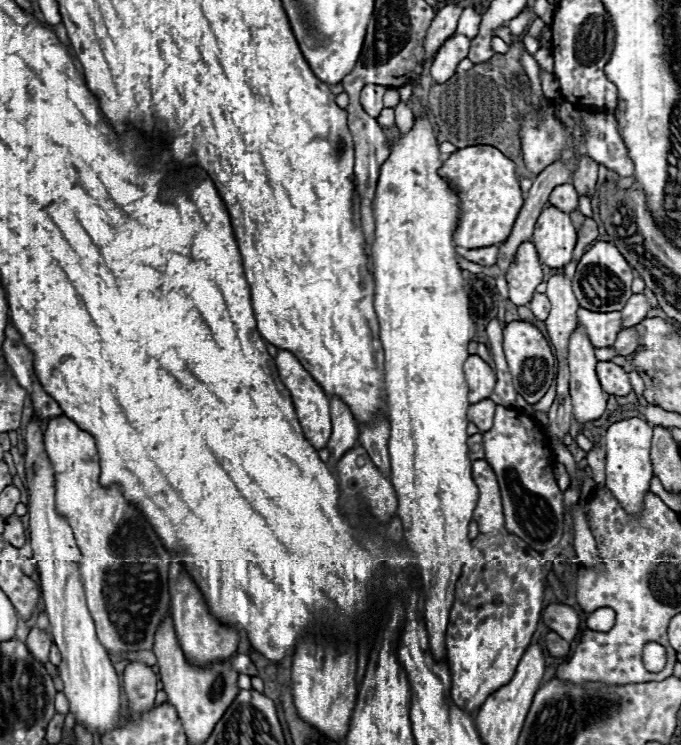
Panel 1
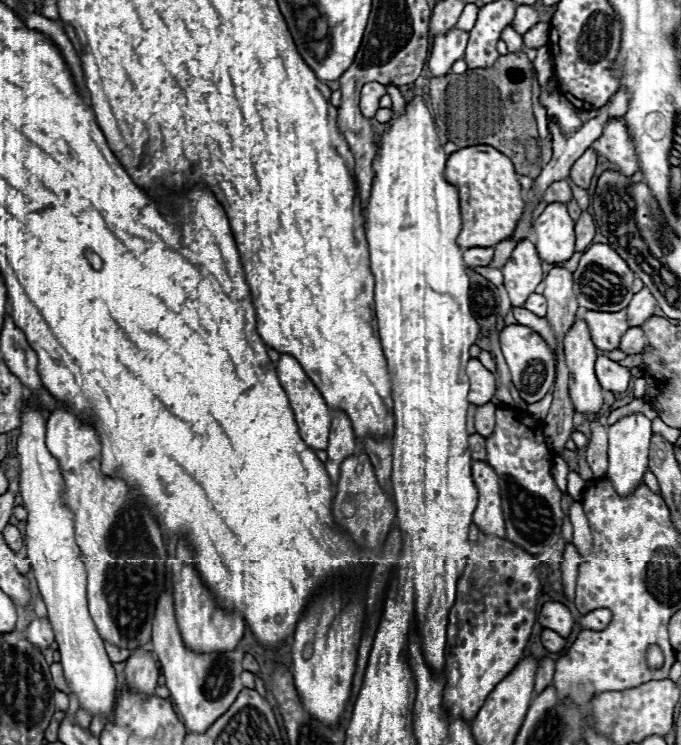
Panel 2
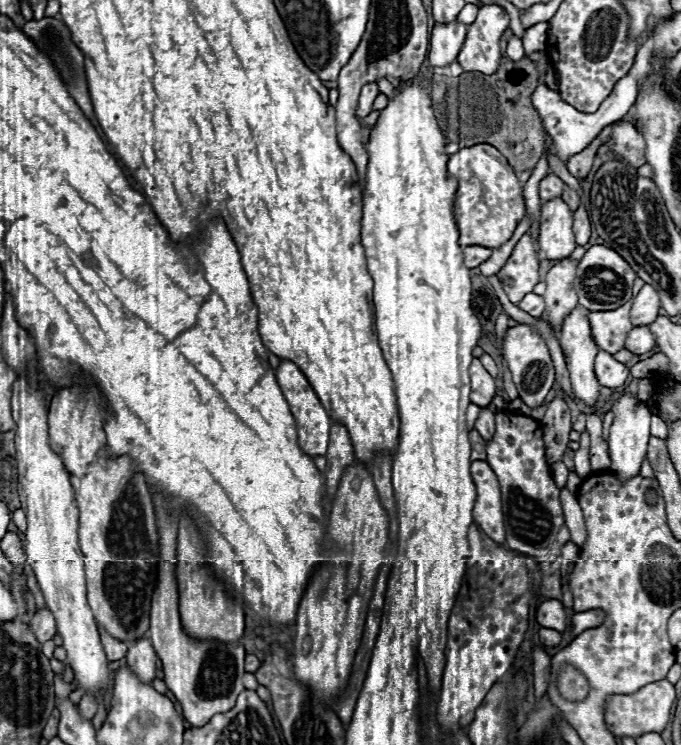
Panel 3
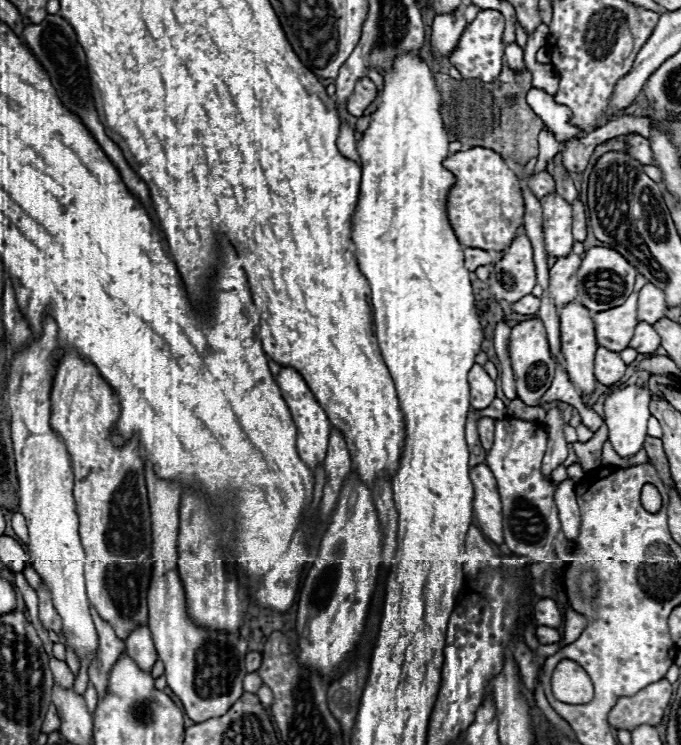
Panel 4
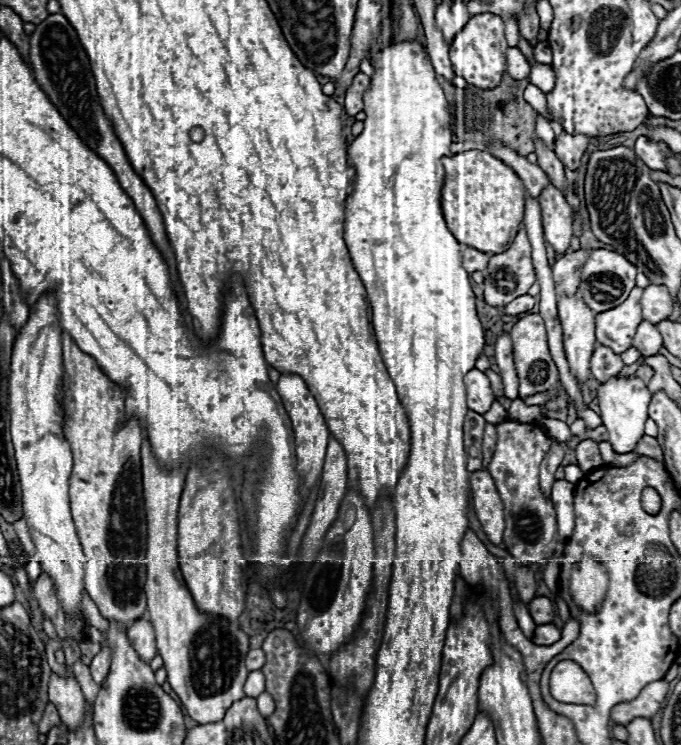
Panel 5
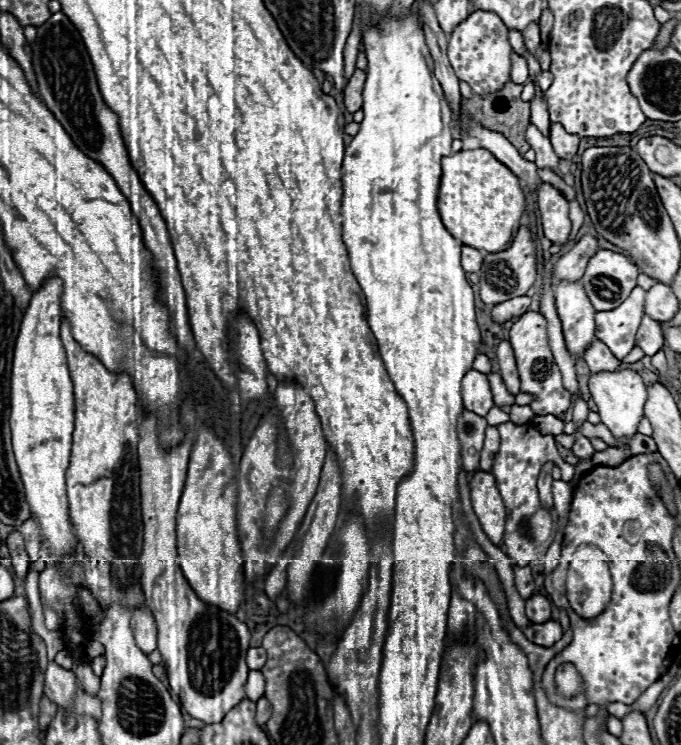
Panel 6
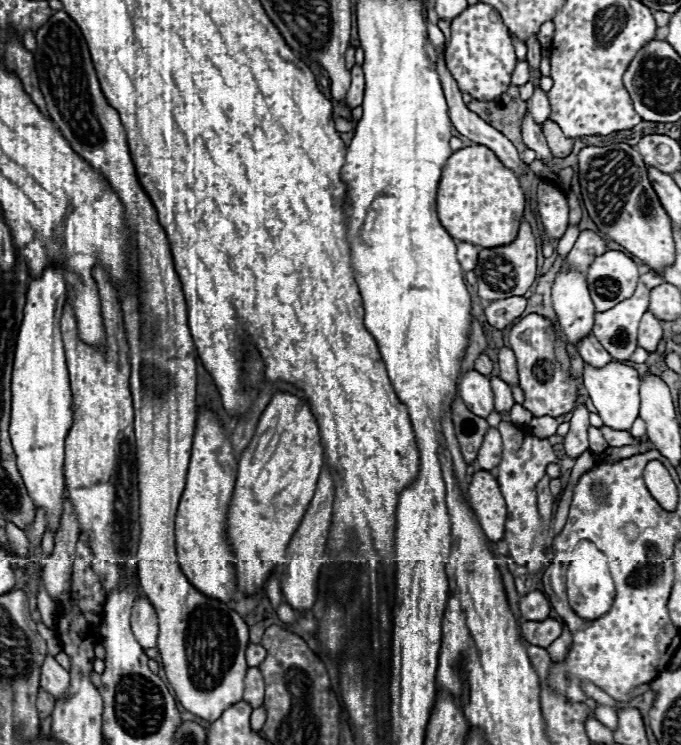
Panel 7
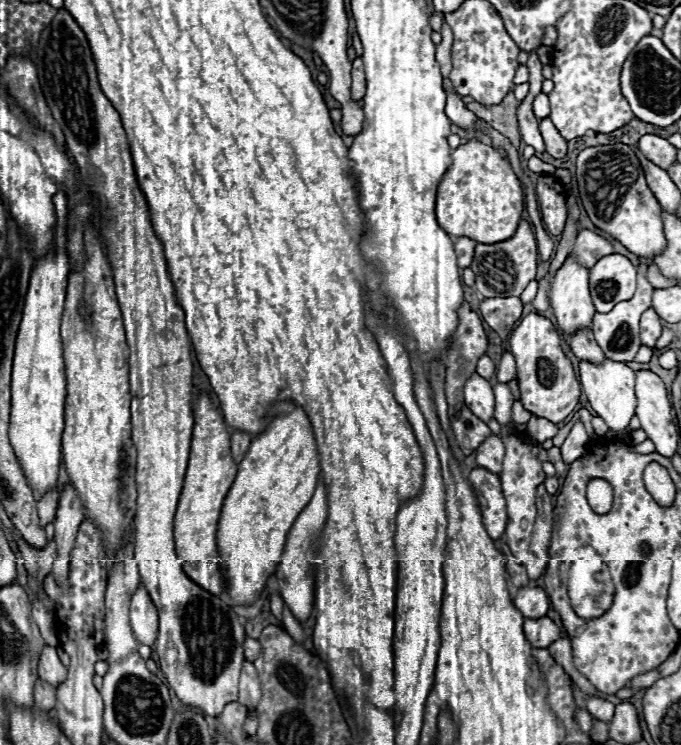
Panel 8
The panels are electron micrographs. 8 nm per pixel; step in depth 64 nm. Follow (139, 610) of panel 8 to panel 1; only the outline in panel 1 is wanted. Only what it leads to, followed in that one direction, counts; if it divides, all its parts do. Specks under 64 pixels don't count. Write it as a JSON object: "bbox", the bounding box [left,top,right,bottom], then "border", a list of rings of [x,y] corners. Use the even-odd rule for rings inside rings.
{"bbox":[124,662,158,714],"border":[[[130,662],[124,670],[124,692],[128,698],[128,708],[134,714],[146,712],[154,704],[158,692],[158,674],[152,666],[144,662]]]}

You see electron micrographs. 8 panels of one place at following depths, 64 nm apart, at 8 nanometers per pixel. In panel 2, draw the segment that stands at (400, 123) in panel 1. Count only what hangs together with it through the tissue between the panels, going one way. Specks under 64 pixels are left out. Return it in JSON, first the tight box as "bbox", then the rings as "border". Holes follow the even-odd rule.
{"bbox":[386,84,406,114],"border":[[[388,84],[386,85],[386,91],[392,99],[392,110],[396,114],[401,114],[402,112],[404,112],[406,100],[401,94],[400,90],[396,86]]]}

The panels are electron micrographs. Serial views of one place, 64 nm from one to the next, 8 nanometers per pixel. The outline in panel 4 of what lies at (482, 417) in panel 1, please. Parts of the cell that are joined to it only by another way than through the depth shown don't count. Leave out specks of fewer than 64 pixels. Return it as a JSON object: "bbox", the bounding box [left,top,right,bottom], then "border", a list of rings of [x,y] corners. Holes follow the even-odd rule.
{"bbox":[478,418,494,452],"border":[[[482,418],[480,424],[478,424],[478,432],[480,432],[482,448],[488,452],[488,448],[492,448],[492,442],[494,442],[494,420]]]}

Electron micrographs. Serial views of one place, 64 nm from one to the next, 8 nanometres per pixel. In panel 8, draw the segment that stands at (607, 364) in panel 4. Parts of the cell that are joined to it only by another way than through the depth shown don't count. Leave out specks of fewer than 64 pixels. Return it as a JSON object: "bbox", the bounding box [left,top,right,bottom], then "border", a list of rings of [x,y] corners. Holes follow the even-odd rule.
{"bbox":[566,328,604,362],"border":[[[582,328],[582,330],[576,330],[574,334],[570,334],[566,338],[570,350],[574,352],[576,358],[580,360],[588,360],[588,362],[602,362],[604,360],[604,352],[600,350],[600,346],[596,344],[594,336],[592,336],[592,330],[590,328]]]}

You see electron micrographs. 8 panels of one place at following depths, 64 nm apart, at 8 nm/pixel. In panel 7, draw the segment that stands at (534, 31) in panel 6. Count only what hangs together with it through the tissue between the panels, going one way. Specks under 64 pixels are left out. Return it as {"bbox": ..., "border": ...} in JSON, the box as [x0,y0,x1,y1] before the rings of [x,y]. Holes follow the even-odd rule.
{"bbox":[528,36,540,70],"border":[[[532,36],[530,40],[528,40],[528,64],[530,64],[530,68],[532,70],[538,70],[540,68],[540,44],[538,44],[538,40],[536,40],[536,36]]]}

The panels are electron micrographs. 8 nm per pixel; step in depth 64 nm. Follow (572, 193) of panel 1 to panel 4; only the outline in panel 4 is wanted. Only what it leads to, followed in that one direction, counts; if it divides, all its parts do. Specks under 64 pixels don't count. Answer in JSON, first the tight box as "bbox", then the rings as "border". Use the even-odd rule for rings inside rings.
{"bbox":[522,172,554,198],"border":[[[538,172],[538,174],[530,174],[530,176],[522,176],[522,180],[524,180],[524,184],[528,188],[532,188],[536,198],[542,198],[542,196],[554,192],[554,180],[552,180],[552,176],[548,172]]]}

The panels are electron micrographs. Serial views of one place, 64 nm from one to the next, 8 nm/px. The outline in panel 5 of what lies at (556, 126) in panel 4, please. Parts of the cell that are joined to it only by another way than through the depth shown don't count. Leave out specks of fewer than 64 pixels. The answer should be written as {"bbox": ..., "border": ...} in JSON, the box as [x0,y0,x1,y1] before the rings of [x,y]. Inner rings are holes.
{"bbox":[524,84,552,120],"border":[[[528,84],[528,88],[524,90],[524,100],[526,100],[528,104],[532,104],[532,108],[534,108],[536,112],[540,112],[540,114],[544,114],[548,120],[552,120],[548,108],[546,108],[546,96],[544,96],[544,92],[542,92],[540,88],[536,88],[534,84]]]}

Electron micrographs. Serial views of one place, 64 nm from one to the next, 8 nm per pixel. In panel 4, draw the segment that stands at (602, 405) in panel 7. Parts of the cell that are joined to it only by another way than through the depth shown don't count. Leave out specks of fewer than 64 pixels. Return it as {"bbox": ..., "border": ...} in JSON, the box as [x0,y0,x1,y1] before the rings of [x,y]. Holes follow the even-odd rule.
{"bbox":[604,384,652,458],"border":[[[612,384],[610,390],[606,392],[604,420],[608,426],[608,440],[612,442],[618,456],[624,458],[624,456],[632,456],[638,450],[642,450],[644,438],[646,438],[646,422],[650,418],[650,412],[648,412],[650,398],[652,398],[652,394],[638,384],[630,384],[630,386]]]}

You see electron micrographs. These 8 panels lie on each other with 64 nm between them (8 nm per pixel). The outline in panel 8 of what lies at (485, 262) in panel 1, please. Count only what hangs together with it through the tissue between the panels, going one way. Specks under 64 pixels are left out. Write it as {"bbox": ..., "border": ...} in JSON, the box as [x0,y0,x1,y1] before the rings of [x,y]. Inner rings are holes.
{"bbox":[452,238,474,270],"border":[[[452,238],[454,240],[454,250],[456,250],[456,258],[458,258],[458,266],[464,270],[472,264],[472,256],[474,256],[474,240],[468,238]]]}

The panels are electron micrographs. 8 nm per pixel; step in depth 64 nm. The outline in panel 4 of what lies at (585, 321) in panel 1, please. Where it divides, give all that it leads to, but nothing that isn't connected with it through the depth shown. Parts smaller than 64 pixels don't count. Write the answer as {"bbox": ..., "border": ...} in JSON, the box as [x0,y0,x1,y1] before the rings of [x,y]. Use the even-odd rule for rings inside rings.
{"bbox":[594,292,638,352],"border":[[[632,292],[632,296],[616,308],[598,312],[594,316],[594,328],[596,328],[596,340],[600,346],[622,352],[628,348],[628,340],[632,340],[632,332],[638,324],[638,292]]]}

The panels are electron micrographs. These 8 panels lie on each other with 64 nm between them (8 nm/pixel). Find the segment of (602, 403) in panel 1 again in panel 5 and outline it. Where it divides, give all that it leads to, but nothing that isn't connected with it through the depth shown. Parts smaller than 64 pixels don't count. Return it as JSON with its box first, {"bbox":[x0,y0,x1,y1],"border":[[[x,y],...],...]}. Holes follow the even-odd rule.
{"bbox":[558,294,594,382],"border":[[[578,294],[558,298],[558,314],[564,328],[564,352],[572,374],[584,382],[590,376],[590,356],[594,348],[594,312]]]}

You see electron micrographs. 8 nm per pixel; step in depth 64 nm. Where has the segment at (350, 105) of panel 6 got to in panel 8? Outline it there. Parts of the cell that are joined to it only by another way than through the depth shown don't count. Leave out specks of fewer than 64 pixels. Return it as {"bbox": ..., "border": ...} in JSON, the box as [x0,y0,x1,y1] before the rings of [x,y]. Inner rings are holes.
{"bbox":[352,58,366,100],"border":[[[356,58],[352,62],[352,98],[360,100],[366,92],[366,76],[364,76],[364,64],[362,58]]]}

